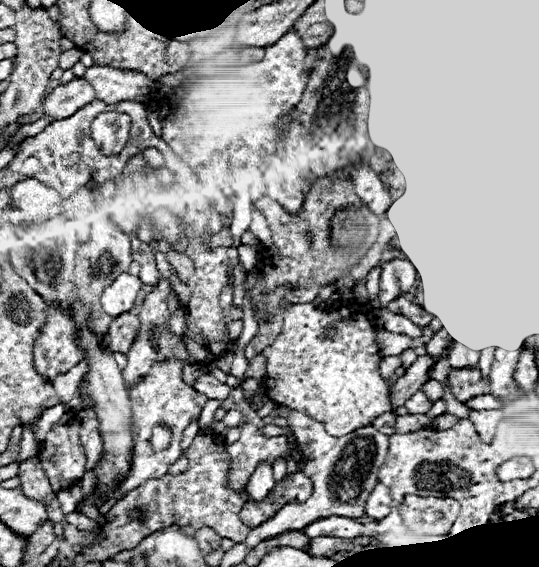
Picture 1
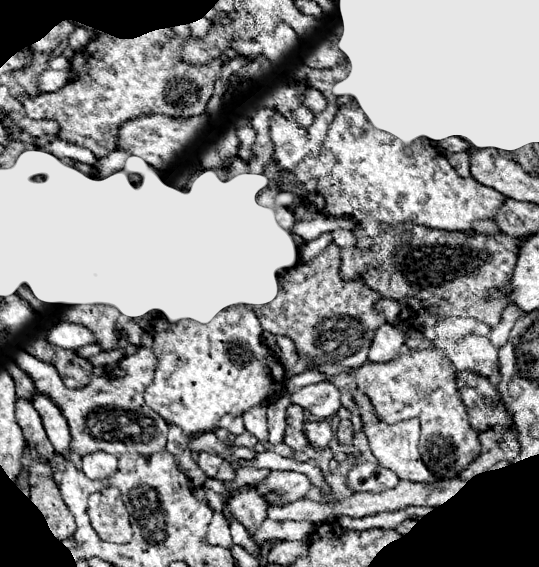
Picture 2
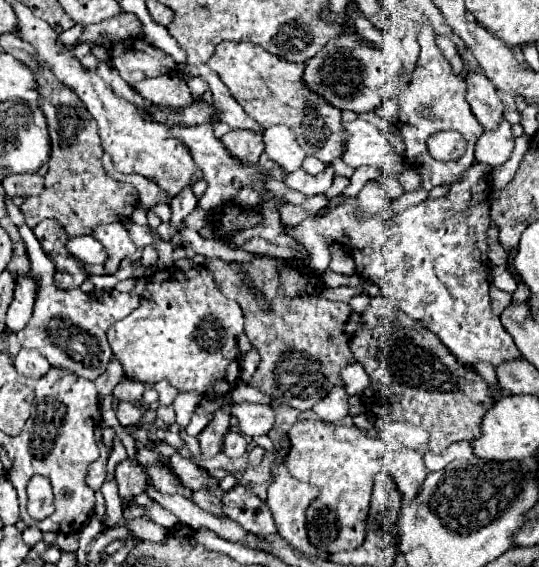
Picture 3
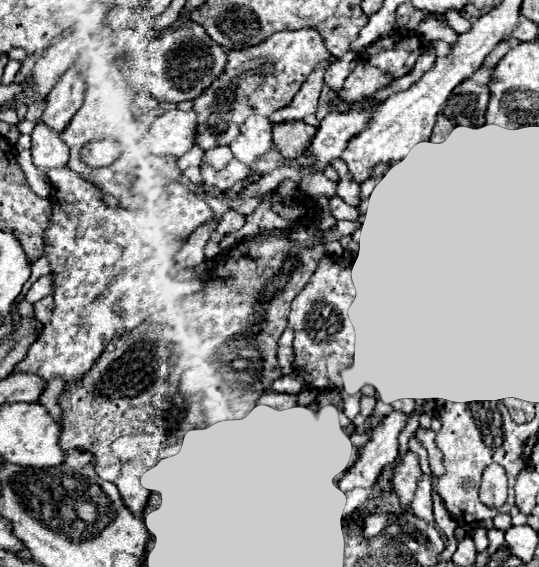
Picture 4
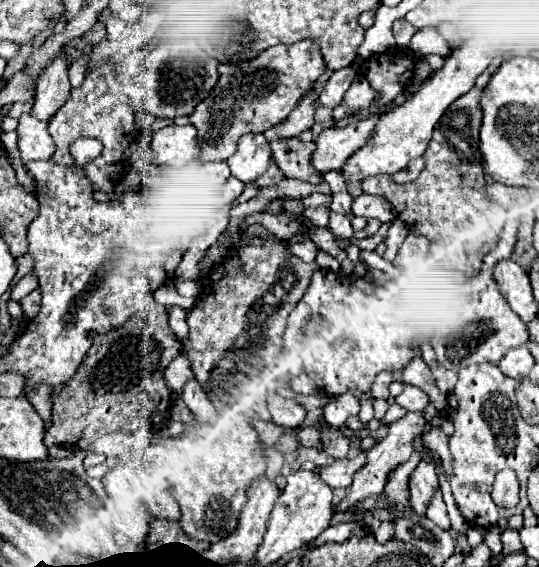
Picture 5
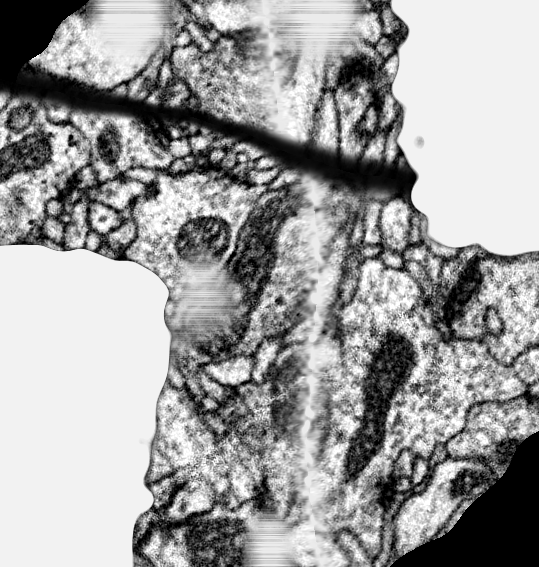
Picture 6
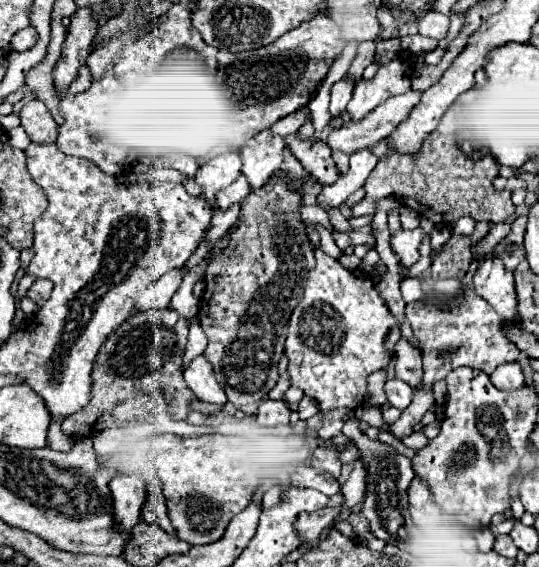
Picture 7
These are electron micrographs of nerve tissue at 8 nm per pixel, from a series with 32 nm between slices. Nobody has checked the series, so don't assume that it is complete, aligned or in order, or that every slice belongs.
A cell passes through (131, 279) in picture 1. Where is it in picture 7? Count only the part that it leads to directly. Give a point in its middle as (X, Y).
(262, 155)

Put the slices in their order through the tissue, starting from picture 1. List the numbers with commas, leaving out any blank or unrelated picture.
1, 2, 3, 4, 5, 6, 7

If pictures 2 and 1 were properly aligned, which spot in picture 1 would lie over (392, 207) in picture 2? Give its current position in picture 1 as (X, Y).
(266, 133)

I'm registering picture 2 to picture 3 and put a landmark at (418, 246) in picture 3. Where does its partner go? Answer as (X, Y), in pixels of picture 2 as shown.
(359, 158)

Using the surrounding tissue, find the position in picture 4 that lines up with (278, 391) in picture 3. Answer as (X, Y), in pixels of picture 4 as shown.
(254, 382)

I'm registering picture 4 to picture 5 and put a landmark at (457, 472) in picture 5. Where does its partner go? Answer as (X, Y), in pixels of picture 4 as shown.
(443, 468)

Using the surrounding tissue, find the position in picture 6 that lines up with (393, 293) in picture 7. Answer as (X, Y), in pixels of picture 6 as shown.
(188, 164)

